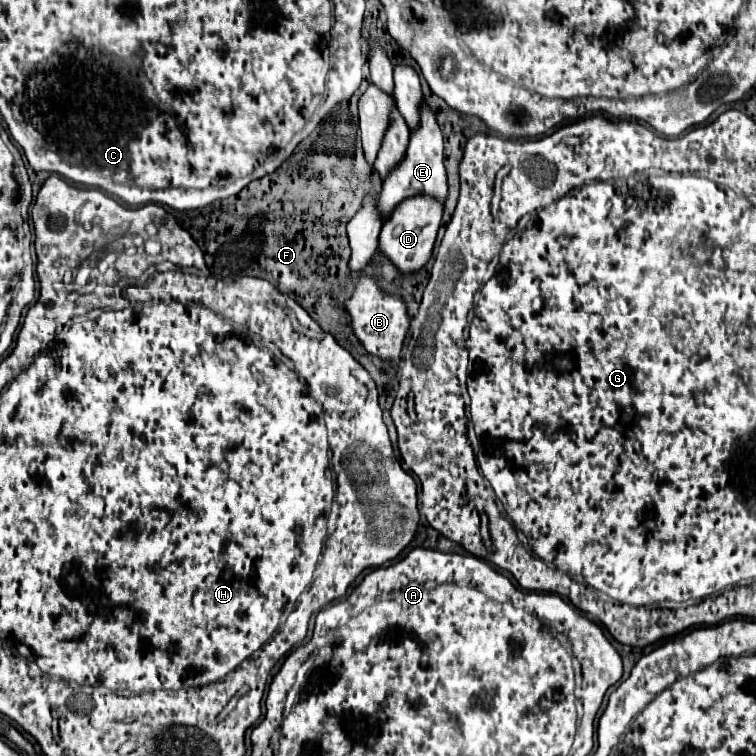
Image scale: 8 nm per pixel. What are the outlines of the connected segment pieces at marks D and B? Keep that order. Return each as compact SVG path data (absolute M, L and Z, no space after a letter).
M415 196L397 206L391 220L381 228L379 236L379 250L385 254L385 258L391 260L391 264L401 274L415 274L419 272L433 254L433 244L437 238L437 230L441 226L443 206L441 202L427 198L427 196Z
M361 276L361 278L357 278L353 296L345 302L345 310L351 316L355 336L361 340L361 344L365 346L365 350L369 354L379 356L381 360L399 358L403 338L405 338L407 330L409 330L409 318L407 318L405 304L397 296L381 292L381 288L377 286L377 282L373 278Z

